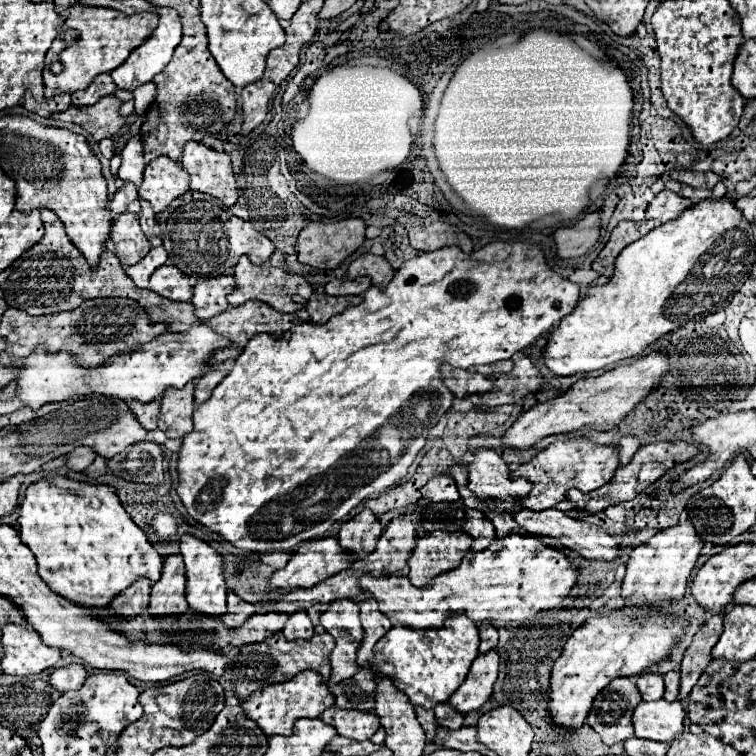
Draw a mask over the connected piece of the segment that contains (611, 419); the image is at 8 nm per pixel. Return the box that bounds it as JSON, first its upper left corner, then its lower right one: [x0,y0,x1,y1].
[502,353,668,451]

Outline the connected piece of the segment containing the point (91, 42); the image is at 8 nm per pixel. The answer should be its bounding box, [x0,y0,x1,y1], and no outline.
[44,5,158,99]

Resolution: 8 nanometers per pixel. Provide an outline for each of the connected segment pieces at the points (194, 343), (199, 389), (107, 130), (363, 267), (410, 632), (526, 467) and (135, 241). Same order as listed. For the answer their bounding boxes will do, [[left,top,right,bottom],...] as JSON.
[[18,325,230,409],[194,369,226,405],[54,95,128,141],[346,253,394,289],[374,615,478,709],[512,437,618,511],[110,213,152,267]]

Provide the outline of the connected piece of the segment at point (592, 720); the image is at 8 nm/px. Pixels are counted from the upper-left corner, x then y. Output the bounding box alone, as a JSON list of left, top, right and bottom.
[586,677,640,745]

